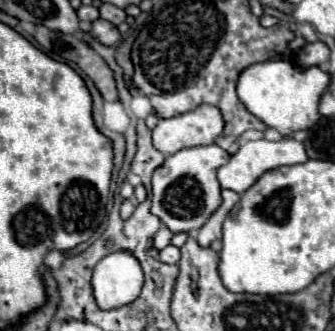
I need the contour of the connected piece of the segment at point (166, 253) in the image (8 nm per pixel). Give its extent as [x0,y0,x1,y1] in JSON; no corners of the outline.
[159,244,181,264]

